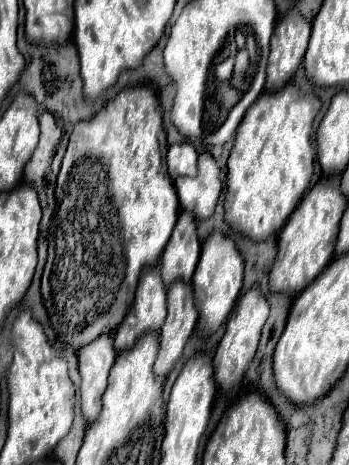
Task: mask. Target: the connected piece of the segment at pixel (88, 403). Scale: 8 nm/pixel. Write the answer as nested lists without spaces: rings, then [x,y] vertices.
[[[112,334],[100,336],[98,340],[90,342],[86,348],[80,350],[78,354],[78,364],[80,364],[80,392],[82,392],[82,414],[92,424],[100,410],[102,410],[102,394],[108,384],[108,372],[116,360],[116,352],[112,346]]]

